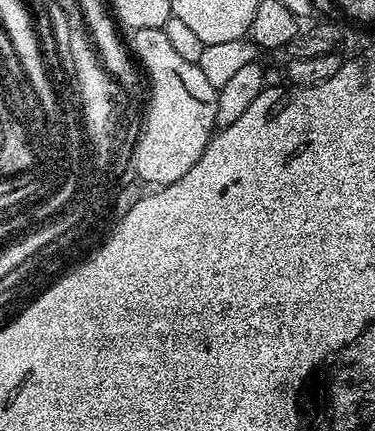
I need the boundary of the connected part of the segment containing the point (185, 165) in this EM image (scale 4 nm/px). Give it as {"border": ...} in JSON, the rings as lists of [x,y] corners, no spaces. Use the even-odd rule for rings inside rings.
{"border":[[[161,27],[131,30],[128,47],[148,80],[148,102],[133,140],[139,148],[138,169],[155,188],[166,187],[172,181],[180,181],[215,138],[218,92],[208,85],[208,77],[200,73],[196,63],[184,61],[176,53]]]}

